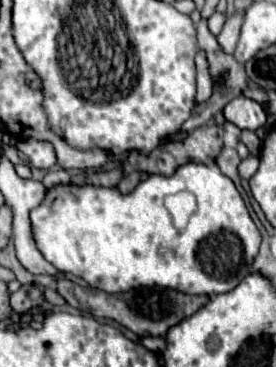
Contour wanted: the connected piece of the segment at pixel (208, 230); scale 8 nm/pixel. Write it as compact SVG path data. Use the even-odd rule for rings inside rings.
M186 163L178 167L172 177L150 175L130 193L122 193L118 187L80 187L72 183L56 185L48 189L44 201L30 211L30 223L38 251L58 271L82 277L92 289L100 289L104 293L126 293L138 287L170 287L192 295L226 293L250 273L260 247L260 233L232 179L216 165L210 167L204 163ZM182 191L192 193L198 207L190 215L186 229L174 229L170 213L164 207L164 197Z

